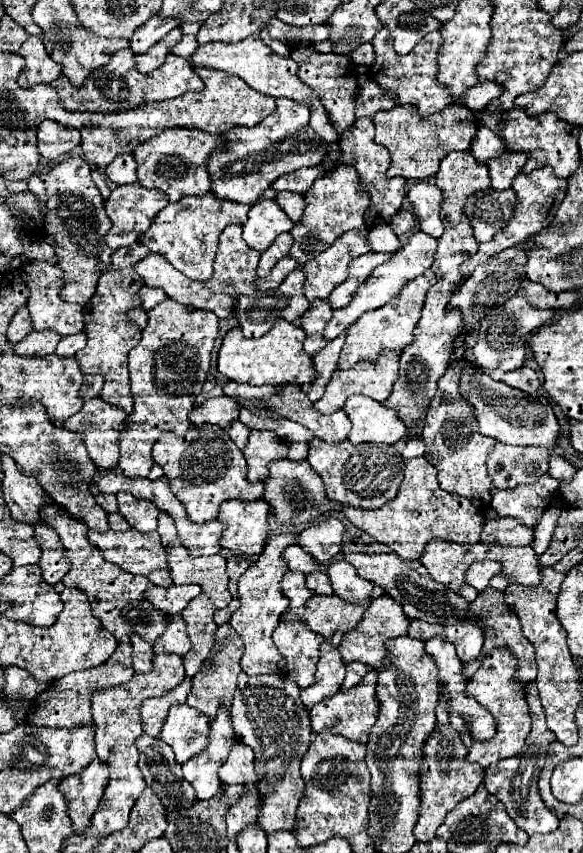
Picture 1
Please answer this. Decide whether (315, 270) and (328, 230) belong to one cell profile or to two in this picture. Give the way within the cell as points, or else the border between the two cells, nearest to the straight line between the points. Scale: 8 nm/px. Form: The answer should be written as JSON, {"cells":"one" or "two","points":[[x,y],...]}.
{"cells":"two","points":[[303,267],[308,261],[314,259],[316,255],[331,247],[335,240],[339,240],[340,237],[344,236],[344,233],[368,227]]}

